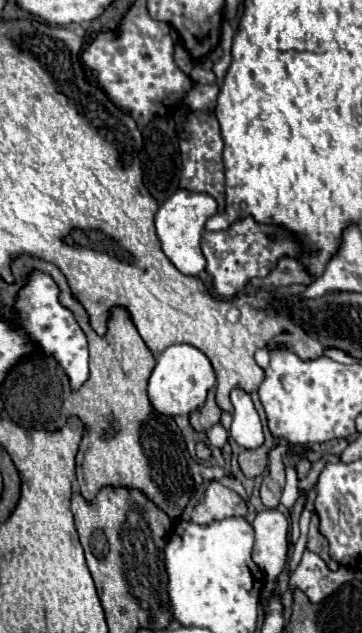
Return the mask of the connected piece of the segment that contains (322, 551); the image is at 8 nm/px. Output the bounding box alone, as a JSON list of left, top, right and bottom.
[307,514,339,570]

